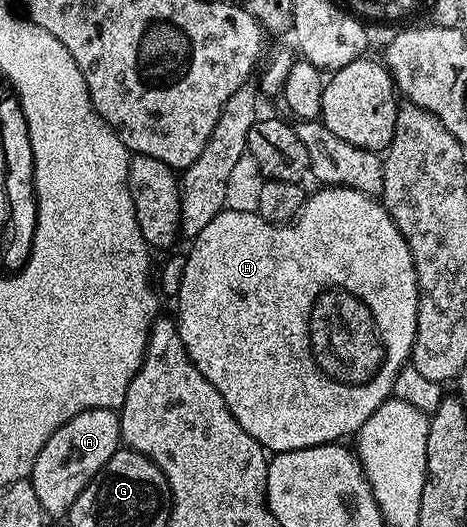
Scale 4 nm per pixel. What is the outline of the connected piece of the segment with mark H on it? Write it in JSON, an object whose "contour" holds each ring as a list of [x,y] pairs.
{"contour":[[[322,186],[317,190],[319,192],[311,191],[307,195],[305,206],[293,222],[271,222],[265,220],[263,216],[259,216],[257,211],[250,210],[250,212],[241,212],[240,209],[233,208],[233,206],[227,207],[220,214],[216,214],[216,218],[212,218],[212,222],[208,222],[208,226],[204,226],[204,230],[200,230],[200,234],[193,237],[191,244],[194,245],[191,246],[190,252],[187,251],[185,253],[186,265],[184,266],[183,280],[180,282],[180,290],[176,297],[176,303],[178,303],[176,323],[180,338],[184,342],[184,350],[188,350],[188,358],[192,358],[196,370],[200,370],[200,374],[204,374],[204,378],[208,378],[208,382],[212,382],[212,386],[216,386],[216,390],[220,390],[220,398],[224,398],[228,410],[232,410],[236,422],[240,422],[240,426],[244,426],[244,430],[248,430],[248,434],[252,434],[252,438],[256,438],[256,442],[260,442],[262,447],[270,454],[291,452],[292,450],[311,448],[312,446],[320,446],[321,444],[342,442],[347,439],[345,436],[353,437],[357,433],[358,428],[364,426],[364,422],[368,422],[368,418],[372,418],[372,414],[376,414],[378,407],[385,400],[391,399],[394,383],[396,382],[396,374],[400,374],[400,370],[407,367],[410,351],[416,338],[416,322],[418,321],[418,279],[416,278],[416,266],[412,258],[412,250],[408,250],[408,242],[404,238],[404,234],[400,234],[396,222],[392,222],[392,218],[382,204],[381,199],[364,194],[360,190],[352,190],[351,188]]]}

